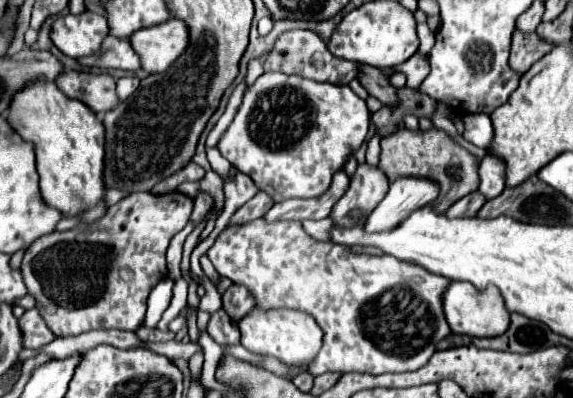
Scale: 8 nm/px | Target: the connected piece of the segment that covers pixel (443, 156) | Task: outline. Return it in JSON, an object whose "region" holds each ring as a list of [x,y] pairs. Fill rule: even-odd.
{"region":[[[400,128],[390,138],[382,138],[382,154],[380,154],[380,166],[378,166],[388,182],[394,182],[394,178],[402,176],[416,176],[416,178],[430,178],[440,186],[440,194],[434,200],[434,210],[440,214],[446,214],[446,210],[466,194],[478,190],[478,160],[462,146],[452,142],[448,134],[444,134],[438,128],[432,128],[428,132],[412,132],[408,128]]]}

